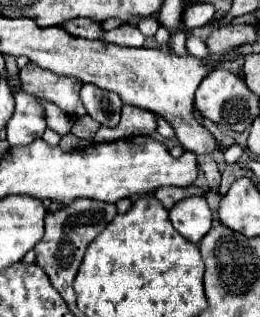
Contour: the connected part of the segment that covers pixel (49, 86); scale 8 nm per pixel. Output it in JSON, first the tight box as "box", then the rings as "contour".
{"box":[20,61,86,117],"contour":[[[30,61],[24,69],[20,69],[20,79],[22,79],[22,89],[26,93],[58,105],[62,111],[66,111],[72,117],[86,115],[86,109],[80,101],[82,83],[76,81],[74,77],[56,75]]]}

